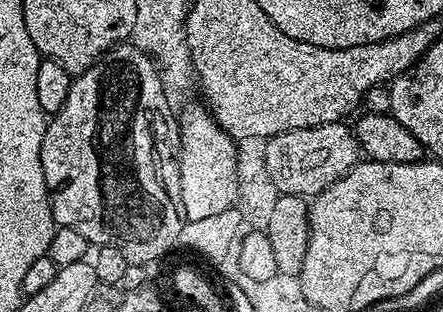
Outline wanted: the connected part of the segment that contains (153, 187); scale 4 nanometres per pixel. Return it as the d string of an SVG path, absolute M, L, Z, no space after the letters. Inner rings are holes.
M123 42L110 49L88 70L84 70L80 75L71 79L68 98L64 98L64 106L60 106L60 110L45 125L42 133L42 149L40 150L42 183L45 195L50 198L50 214L53 223L59 228L71 228L79 232L79 234L84 234L84 238L92 246L105 244L114 246L124 254L128 264L153 265L158 261L163 250L170 252L173 249L176 236L181 233L182 223L176 218L180 213L180 209L172 204L168 194L165 193L164 186L161 185L155 163L153 136L151 134L152 119L150 113L155 106L168 98L164 89L166 89L166 86L160 77L155 61L131 42Z

